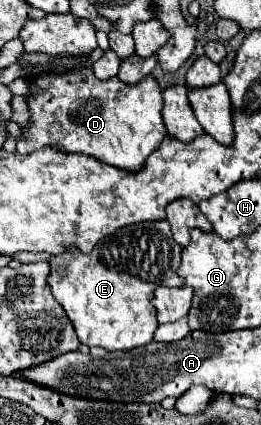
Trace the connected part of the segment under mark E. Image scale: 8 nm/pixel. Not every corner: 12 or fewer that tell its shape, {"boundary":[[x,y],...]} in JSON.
{"boundary":[[167,221],[49,259],[85,345],[153,341],[157,287],[181,287]]}

